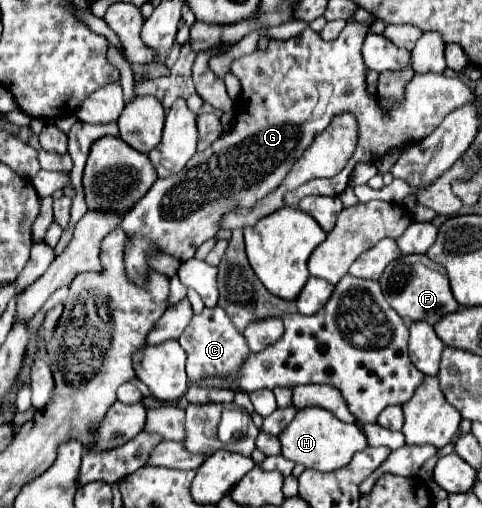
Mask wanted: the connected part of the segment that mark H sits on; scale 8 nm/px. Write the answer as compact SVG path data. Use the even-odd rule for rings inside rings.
M303 408L297 412L293 422L281 432L281 454L305 468L313 468L319 472L333 472L341 466L347 466L353 454L365 450L369 446L367 436L357 428L357 424L347 424L337 420L331 412L323 408Z

